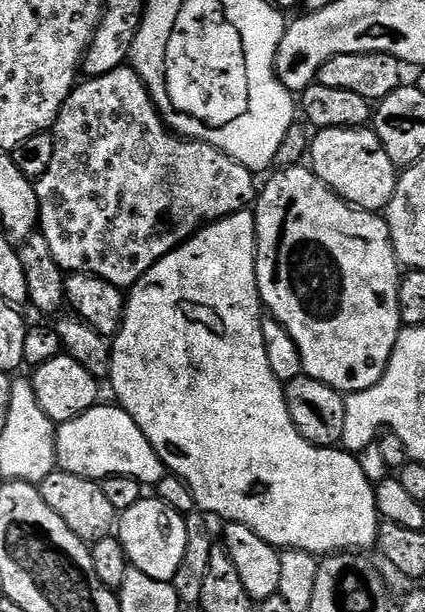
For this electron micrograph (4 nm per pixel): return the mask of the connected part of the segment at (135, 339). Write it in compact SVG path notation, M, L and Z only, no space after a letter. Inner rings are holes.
M252 210L237 211L225 219L218 219L201 228L196 235L185 240L170 255L163 256L148 273L133 284L127 295L125 319L121 330L111 343L111 365L108 382L113 383L117 394L116 402L133 418L135 425L143 429L147 441L155 453L191 489L198 508L206 516L218 515L221 521L242 523L250 527L263 541L278 549L299 549L318 557L328 557L338 553L361 553L365 547L373 547L377 542L379 516L377 514L377 495L374 484L369 484L369 475L361 468L356 454L337 447L317 447L301 436L299 429L291 421L289 406L285 400L284 386L271 373L267 365L267 348L263 346L263 304L257 288L257 221Z

